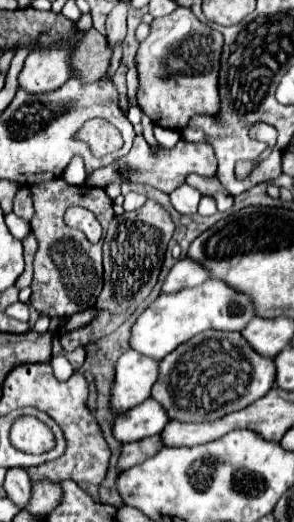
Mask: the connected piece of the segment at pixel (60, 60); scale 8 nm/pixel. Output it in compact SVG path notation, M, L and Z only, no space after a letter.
M37 48L19 72L19 86L31 94L53 92L69 80L67 48Z

